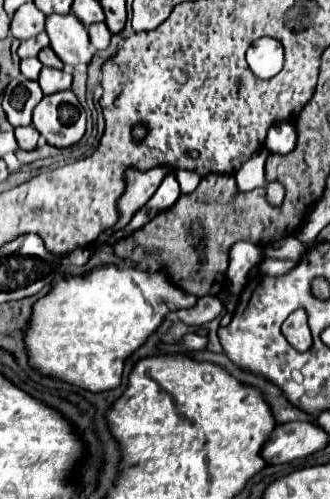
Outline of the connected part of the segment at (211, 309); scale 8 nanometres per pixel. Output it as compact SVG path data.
M204 296L198 299L196 306L188 310L178 310L176 316L188 326L200 326L214 320L222 312L222 302L216 296Z

